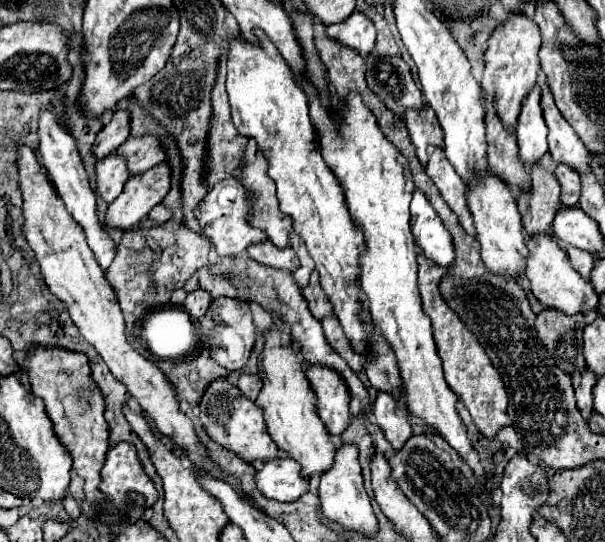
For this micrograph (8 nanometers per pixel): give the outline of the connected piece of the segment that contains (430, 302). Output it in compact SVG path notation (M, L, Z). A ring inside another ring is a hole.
M419 253L417 263L419 263L419 291L421 291L423 311L425 315L431 317L431 323L433 323L433 337L437 343L439 357L443 361L445 381L451 387L451 391L457 393L459 399L465 403L479 433L487 439L495 439L499 429L511 425L511 419L507 415L507 393L505 393L503 381L499 373L493 369L477 337L467 329L467 325L457 317L457 313L453 313L449 305L443 301L439 293L439 279L441 275L447 273L447 269L435 265L433 261L427 261L423 253Z

